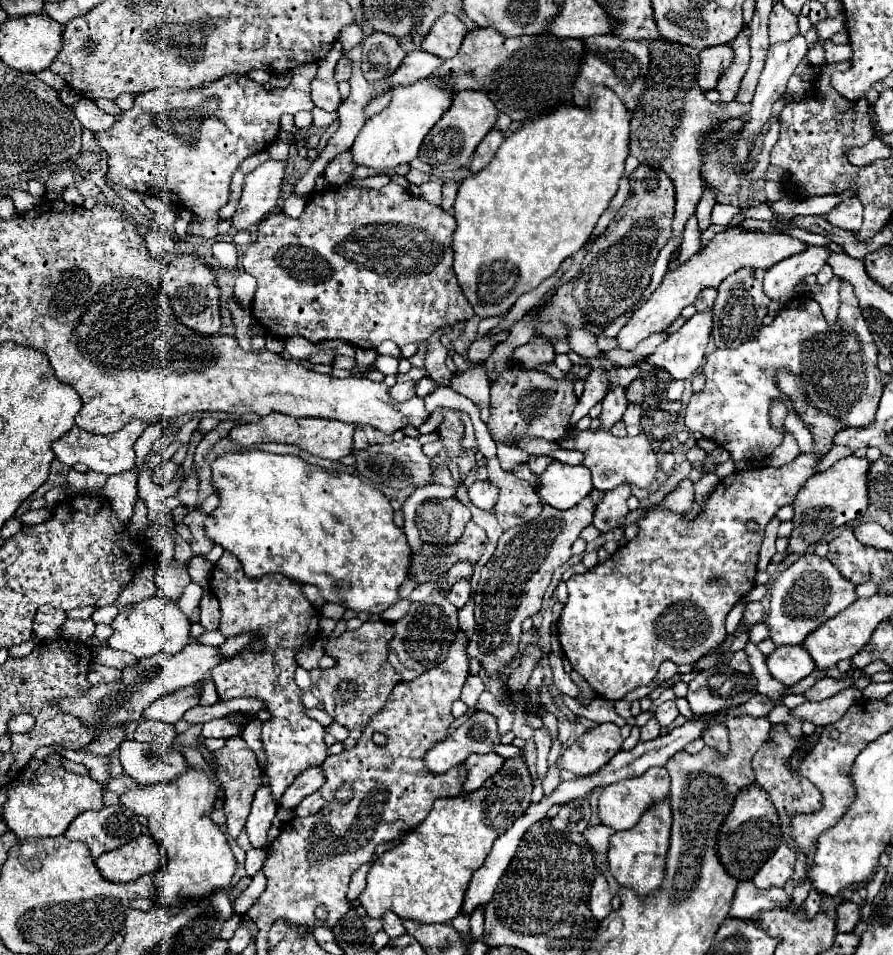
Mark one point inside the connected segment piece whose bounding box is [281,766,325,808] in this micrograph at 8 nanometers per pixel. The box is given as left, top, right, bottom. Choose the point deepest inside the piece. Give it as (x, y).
(310, 780)

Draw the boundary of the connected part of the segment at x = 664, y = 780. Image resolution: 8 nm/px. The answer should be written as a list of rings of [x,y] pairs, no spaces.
[[[649,768],[645,774],[641,774],[639,778],[629,778],[629,780],[621,780],[617,784],[611,784],[607,788],[603,788],[601,796],[599,796],[599,822],[603,826],[609,826],[617,832],[621,830],[629,830],[635,826],[635,822],[639,822],[641,814],[649,808],[649,804],[659,802],[659,800],[667,800],[669,798],[669,772],[665,768]]]

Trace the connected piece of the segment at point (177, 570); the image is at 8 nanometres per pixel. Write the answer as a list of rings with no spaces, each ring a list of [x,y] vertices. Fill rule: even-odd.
[[[175,560],[167,564],[159,564],[155,572],[155,580],[157,580],[157,596],[165,600],[177,600],[183,588],[191,582],[187,574],[187,564],[179,564]]]

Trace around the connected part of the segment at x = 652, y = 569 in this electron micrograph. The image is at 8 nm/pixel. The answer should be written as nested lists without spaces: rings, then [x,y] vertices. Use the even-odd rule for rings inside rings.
[[[781,368],[775,372],[775,380],[777,388],[793,402],[795,412],[811,430],[815,444],[811,452],[799,454],[793,462],[781,468],[769,466],[733,472],[717,484],[699,516],[693,520],[687,520],[683,514],[671,512],[663,506],[651,506],[637,520],[639,532],[631,542],[621,546],[609,560],[599,562],[589,572],[567,580],[569,600],[557,622],[557,636],[573,670],[589,682],[597,696],[605,700],[621,700],[627,692],[647,686],[655,678],[663,660],[671,660],[675,664],[695,664],[727,638],[725,618],[729,610],[755,586],[755,564],[765,536],[765,526],[781,506],[793,504],[799,488],[807,482],[807,478],[817,474],[819,460],[833,448],[835,434],[845,428],[841,420],[811,404],[805,392],[805,382],[795,372]],[[747,520],[755,520],[761,528],[757,532],[749,532],[745,528]]]

